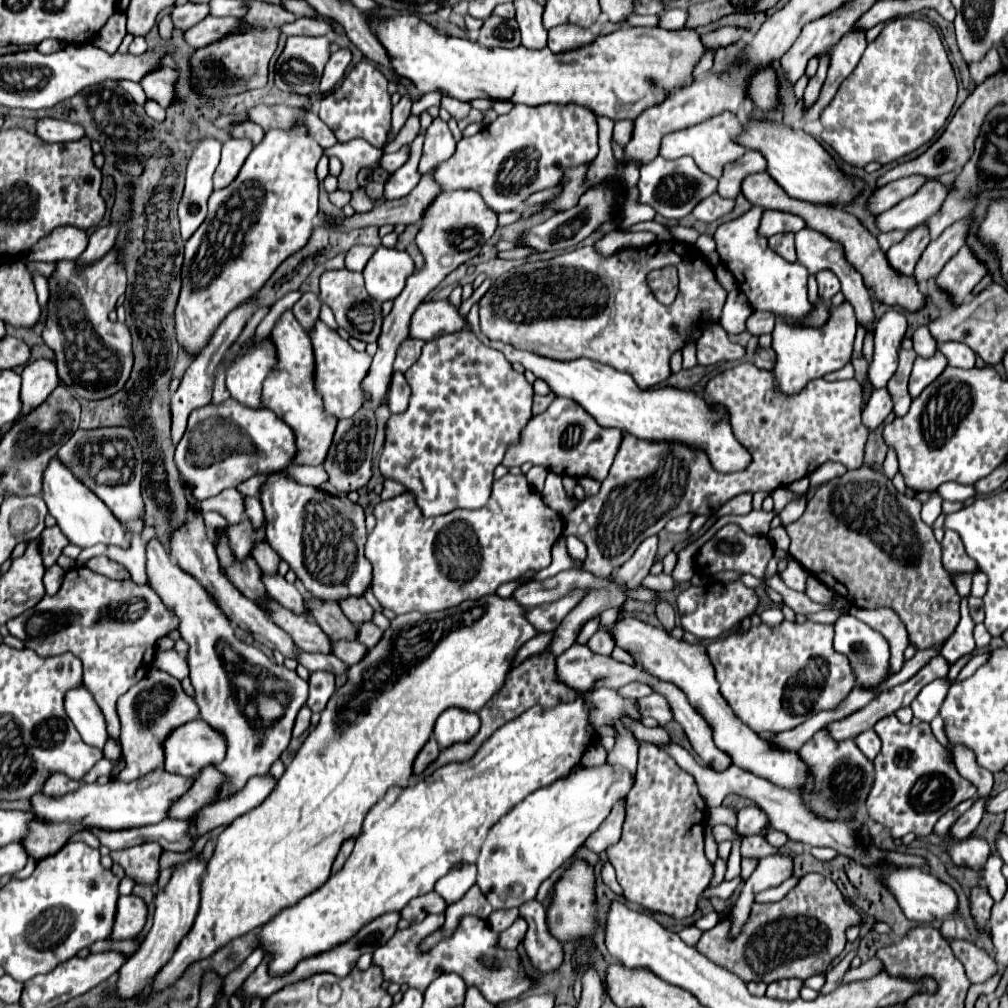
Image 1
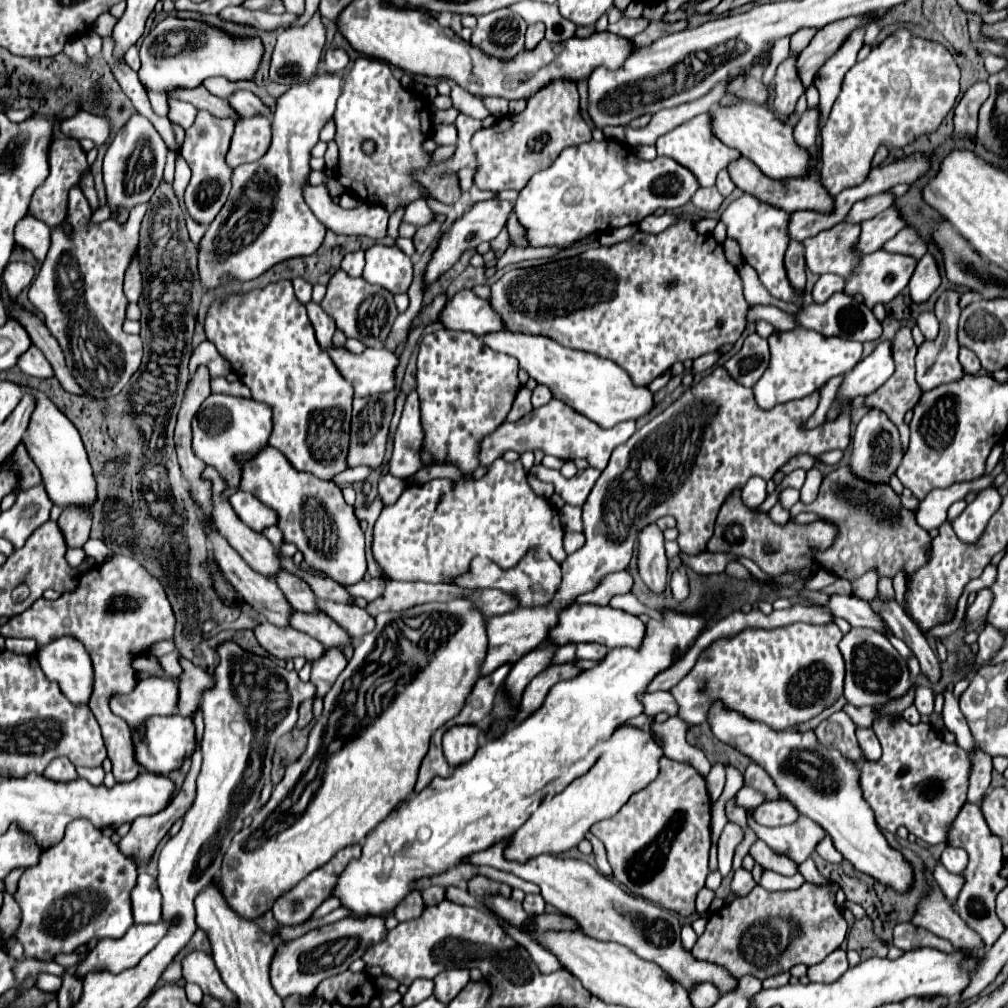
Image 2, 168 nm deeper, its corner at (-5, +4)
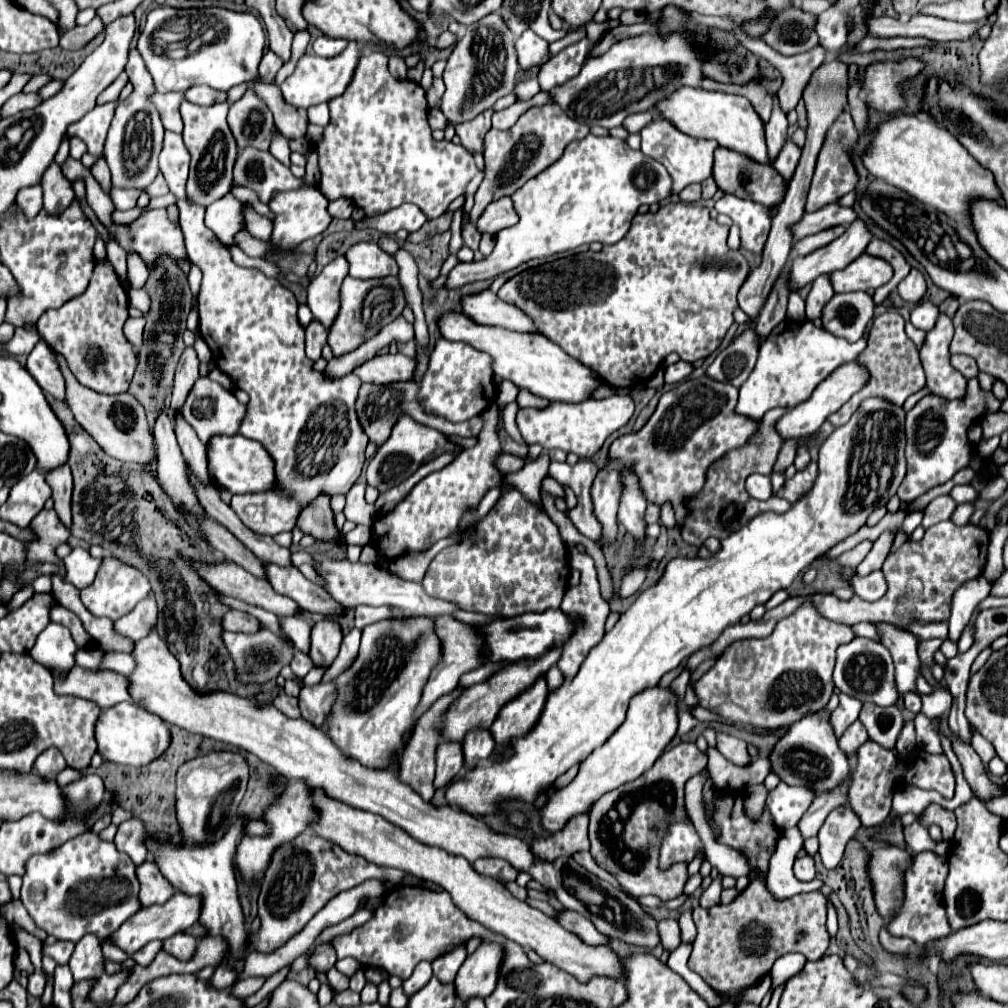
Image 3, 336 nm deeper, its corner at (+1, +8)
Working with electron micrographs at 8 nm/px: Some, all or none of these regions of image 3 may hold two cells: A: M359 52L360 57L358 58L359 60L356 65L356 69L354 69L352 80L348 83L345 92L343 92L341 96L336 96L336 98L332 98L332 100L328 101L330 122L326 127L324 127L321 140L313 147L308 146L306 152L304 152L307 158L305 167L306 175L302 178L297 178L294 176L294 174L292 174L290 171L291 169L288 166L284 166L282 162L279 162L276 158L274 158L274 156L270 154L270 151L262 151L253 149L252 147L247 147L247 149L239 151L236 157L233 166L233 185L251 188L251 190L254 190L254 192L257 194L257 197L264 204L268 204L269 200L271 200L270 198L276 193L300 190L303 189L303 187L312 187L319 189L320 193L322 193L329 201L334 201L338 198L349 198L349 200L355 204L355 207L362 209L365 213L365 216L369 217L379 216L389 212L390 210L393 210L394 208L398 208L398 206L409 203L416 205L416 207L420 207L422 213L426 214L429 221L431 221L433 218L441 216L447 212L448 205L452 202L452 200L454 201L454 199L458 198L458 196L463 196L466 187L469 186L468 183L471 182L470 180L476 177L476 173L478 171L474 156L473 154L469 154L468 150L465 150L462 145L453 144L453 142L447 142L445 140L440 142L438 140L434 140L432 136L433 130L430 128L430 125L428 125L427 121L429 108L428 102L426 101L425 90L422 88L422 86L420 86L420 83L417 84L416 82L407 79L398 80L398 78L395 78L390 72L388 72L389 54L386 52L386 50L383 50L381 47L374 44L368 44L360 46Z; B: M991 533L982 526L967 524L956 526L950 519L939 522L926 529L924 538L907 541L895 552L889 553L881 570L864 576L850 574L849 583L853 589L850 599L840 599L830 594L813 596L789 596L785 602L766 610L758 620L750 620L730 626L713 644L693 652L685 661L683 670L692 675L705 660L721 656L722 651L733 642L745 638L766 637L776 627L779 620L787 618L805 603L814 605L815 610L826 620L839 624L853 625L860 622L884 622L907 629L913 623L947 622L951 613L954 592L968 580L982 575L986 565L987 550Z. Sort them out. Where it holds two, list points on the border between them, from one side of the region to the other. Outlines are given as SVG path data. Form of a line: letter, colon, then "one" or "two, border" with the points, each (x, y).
A: two, border (314, 146), (320, 173), (318, 188)
B: two, border (881, 570), (886, 583), (886, 590), (881, 597), (873, 601), (865, 601), (853, 593)

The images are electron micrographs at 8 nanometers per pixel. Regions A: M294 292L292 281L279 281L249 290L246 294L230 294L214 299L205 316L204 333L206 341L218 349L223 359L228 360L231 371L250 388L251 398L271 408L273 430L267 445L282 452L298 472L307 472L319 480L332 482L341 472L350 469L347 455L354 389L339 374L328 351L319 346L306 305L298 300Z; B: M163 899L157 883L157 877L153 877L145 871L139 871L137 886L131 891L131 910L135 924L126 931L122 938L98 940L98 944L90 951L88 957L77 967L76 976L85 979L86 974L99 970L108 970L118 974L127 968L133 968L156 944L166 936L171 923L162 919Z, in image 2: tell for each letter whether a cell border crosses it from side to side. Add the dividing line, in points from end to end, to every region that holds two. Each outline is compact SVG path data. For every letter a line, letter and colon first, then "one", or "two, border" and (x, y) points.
A: one
B: two, border (162, 920), (160, 919), (155, 923), (135, 924)

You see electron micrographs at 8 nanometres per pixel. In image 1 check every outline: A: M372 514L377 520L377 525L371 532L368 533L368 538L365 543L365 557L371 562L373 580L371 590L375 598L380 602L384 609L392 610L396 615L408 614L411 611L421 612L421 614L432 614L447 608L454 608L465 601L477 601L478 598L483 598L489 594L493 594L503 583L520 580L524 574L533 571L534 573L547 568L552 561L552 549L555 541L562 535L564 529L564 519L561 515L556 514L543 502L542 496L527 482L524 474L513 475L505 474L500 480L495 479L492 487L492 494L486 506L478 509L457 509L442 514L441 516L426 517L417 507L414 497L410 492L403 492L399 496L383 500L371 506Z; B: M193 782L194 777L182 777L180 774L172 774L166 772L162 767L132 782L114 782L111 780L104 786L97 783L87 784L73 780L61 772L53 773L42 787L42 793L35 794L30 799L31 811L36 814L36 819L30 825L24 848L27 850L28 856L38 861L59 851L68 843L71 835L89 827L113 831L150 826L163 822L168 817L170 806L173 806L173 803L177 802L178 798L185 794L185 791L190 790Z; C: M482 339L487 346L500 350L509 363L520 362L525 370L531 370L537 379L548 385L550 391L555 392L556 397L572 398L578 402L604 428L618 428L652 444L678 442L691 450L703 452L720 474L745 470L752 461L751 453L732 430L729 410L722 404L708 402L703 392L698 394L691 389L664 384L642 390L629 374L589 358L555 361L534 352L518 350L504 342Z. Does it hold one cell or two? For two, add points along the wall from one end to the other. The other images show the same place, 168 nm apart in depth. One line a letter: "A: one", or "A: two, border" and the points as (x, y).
A: one
B: two, border (81, 782), (76, 790), (65, 793), (62, 796), (51, 797), (42, 793)
C: one

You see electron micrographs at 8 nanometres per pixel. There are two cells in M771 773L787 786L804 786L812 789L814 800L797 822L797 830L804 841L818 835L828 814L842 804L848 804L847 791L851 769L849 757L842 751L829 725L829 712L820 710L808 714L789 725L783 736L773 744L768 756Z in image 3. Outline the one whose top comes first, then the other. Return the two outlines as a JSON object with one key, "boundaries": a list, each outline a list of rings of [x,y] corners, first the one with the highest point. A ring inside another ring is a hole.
{"boundaries":[[[[820,710],[808,714],[789,725],[783,736],[773,744],[768,756],[771,773],[787,786],[804,786],[812,789],[815,797],[822,793],[831,793],[846,782],[851,775],[849,757],[842,751],[829,725],[829,712]]],[[[849,779],[839,788],[834,789],[831,793],[822,793],[820,797],[815,797],[812,803],[805,810],[802,818],[797,822],[797,830],[804,841],[818,835],[818,831],[828,814],[842,804],[848,804],[847,791]]]]}

